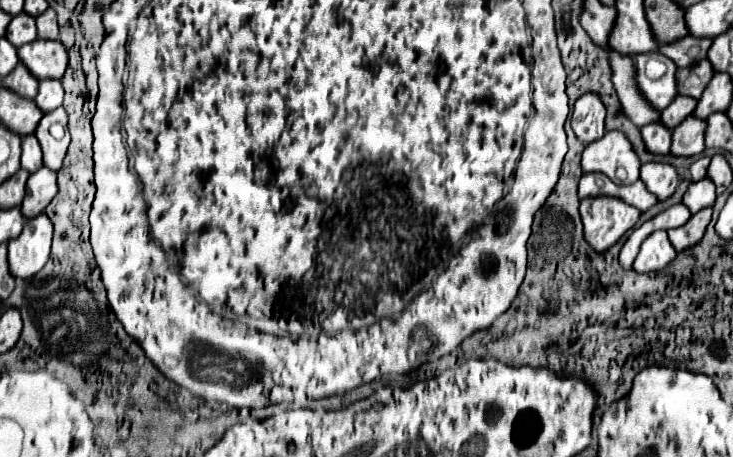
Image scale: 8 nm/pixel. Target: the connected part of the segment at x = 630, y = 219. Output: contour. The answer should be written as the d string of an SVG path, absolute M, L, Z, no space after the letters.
M587 197L581 201L581 219L585 239L595 251L607 251L639 221L641 211L629 207L623 199Z

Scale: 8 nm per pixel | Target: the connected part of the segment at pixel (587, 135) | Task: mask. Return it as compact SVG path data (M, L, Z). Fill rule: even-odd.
M583 93L575 101L573 109L573 131L575 135L587 145L605 133L605 105L601 103L601 97L597 93Z

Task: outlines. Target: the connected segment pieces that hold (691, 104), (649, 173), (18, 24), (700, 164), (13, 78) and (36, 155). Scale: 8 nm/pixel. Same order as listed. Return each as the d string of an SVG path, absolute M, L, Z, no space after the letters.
M677 95L673 103L663 111L663 125L673 129L677 127L685 117L689 117L697 107L697 99L691 99L687 95Z
M669 163L641 165L641 179L647 183L647 189L657 195L657 199L671 197L679 185L679 173Z
M25 11L15 15L7 27L7 33L5 37L15 45L15 47L21 47L25 43L31 43L35 41L37 37L37 29L35 29L35 17L27 15Z
M701 157L701 159L697 159L693 165L691 165L691 181L699 181L699 179L703 179L705 175L707 175L707 167L709 167L709 157Z
M19 63L11 71L11 75L7 75L7 79L3 79L1 83L5 87L9 87L11 91L15 91L17 95L21 95L21 97L35 99L35 95L37 95L37 79L35 79L35 75L23 63Z
M27 135L23 137L23 155L21 155L21 167L27 169L29 173L37 171L39 167L43 167L43 157L41 157L41 147L39 141L35 139L35 135Z

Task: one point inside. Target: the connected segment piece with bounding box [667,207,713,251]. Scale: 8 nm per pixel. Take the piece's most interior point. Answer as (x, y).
(692, 231)

